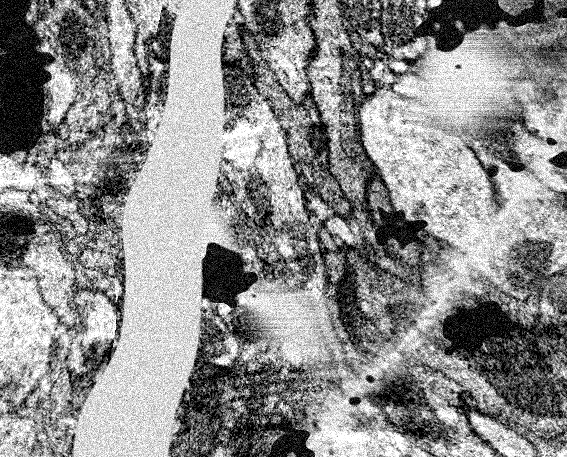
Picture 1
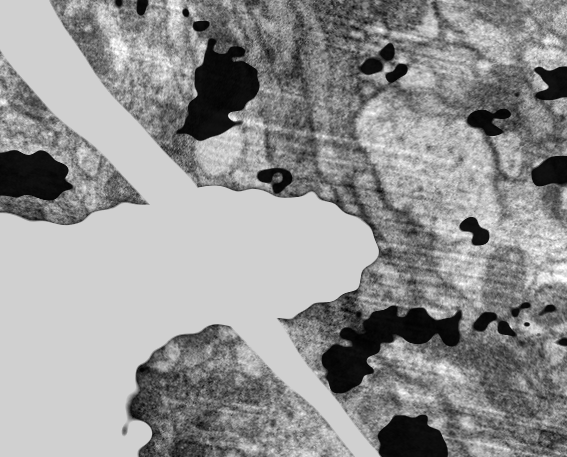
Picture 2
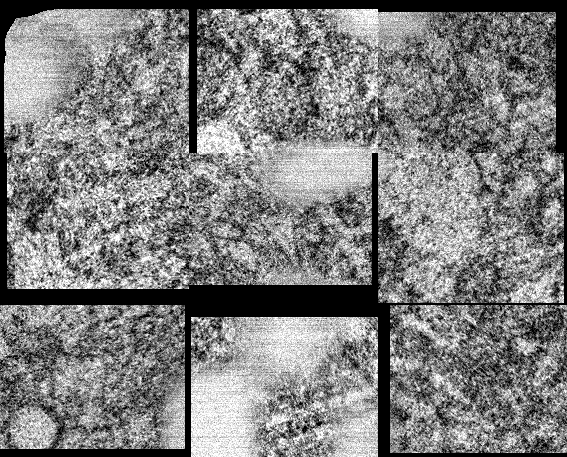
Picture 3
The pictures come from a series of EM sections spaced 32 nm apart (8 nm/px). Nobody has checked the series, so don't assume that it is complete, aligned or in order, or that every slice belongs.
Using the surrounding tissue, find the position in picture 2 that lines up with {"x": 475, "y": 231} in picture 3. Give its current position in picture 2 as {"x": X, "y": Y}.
{"x": 495, "y": 216}

